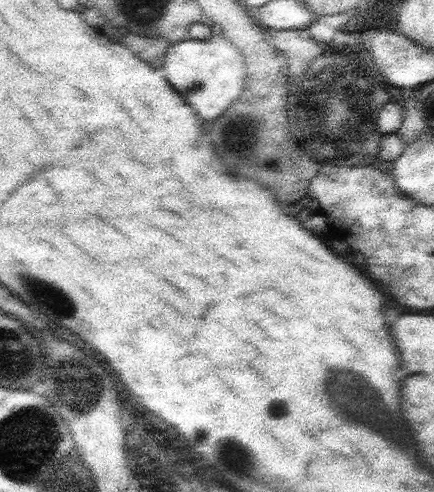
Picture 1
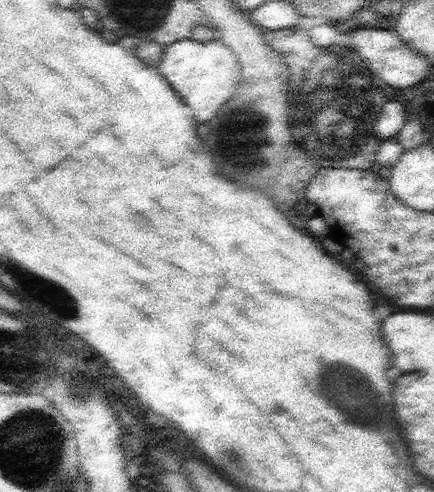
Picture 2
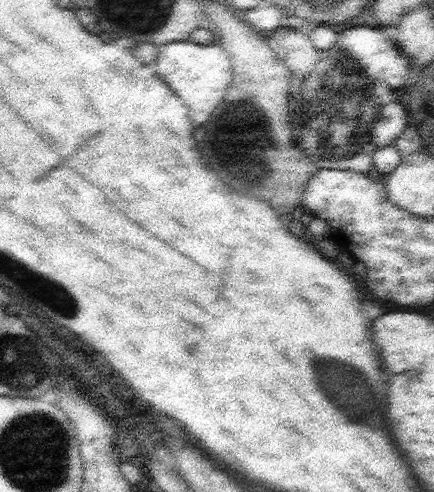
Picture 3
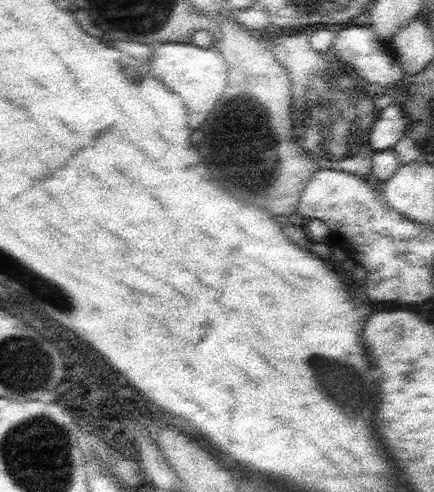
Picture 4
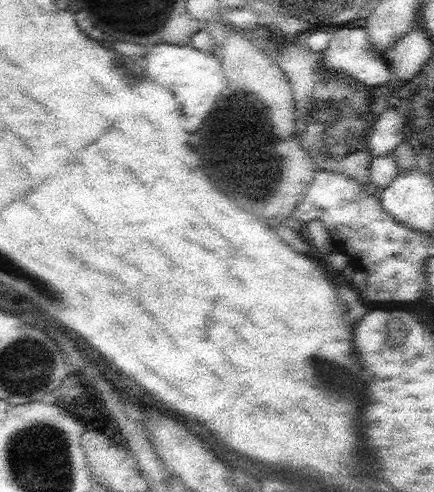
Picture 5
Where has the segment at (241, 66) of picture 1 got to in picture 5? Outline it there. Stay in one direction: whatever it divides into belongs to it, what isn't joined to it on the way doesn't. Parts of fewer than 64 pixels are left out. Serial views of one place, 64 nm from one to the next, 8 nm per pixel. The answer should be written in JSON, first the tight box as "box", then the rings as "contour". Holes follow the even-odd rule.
{"box":[145,44,227,132],"contour":[[[157,44],[149,48],[145,60],[145,72],[151,80],[159,82],[159,86],[167,88],[171,94],[175,94],[175,100],[183,108],[185,116],[185,128],[187,132],[195,132],[199,124],[209,116],[209,112],[215,108],[215,102],[223,88],[227,86],[227,76],[223,74],[223,58],[219,52],[199,52],[191,44],[187,46],[173,46],[173,44]]]}

